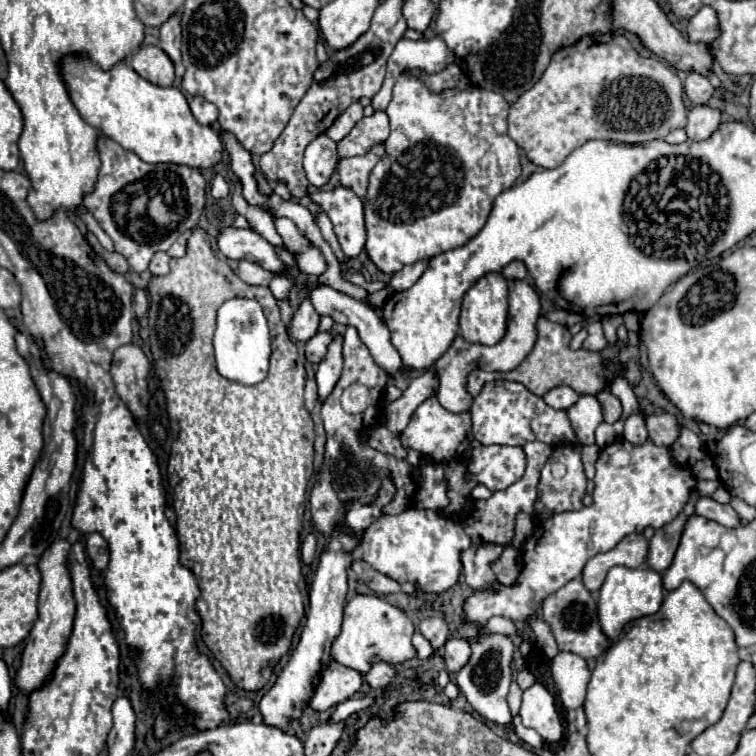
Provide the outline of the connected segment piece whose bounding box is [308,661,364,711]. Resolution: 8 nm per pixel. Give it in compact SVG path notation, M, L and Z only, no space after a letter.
M330 661L328 667L322 673L320 685L316 687L310 707L316 711L326 711L350 697L354 697L364 683L364 677L360 671L340 665L338 661Z

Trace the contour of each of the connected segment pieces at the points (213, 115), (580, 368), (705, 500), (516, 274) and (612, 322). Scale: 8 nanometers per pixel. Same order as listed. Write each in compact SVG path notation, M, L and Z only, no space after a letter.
M194 97L194 99L190 101L190 109L192 109L194 119L196 119L200 125L214 125L216 119L218 119L218 109L216 109L216 105L204 101L202 97Z
M546 317L538 319L538 339L534 349L528 353L528 357L512 371L508 373L488 373L482 369L474 369L468 377L468 393L472 397L476 397L476 393L480 393L482 385L488 381L496 381L496 379L506 379L506 381L518 381L522 385L526 385L532 393L536 395L544 395L548 389L560 387L560 385L568 385L572 387L578 395L596 395L600 389L606 387L606 379L604 379L604 367L602 367L602 355L596 351L586 351L586 349L570 349L570 331L564 325L552 323Z
M702 497L696 503L696 513L706 519L712 519L724 527L740 527L740 519L738 519L736 511L732 509L732 505L722 505L722 503L714 501L712 497Z
M512 261L512 263L508 263L500 273L502 273L506 279L526 279L528 269L526 269L526 265L524 265L522 261Z
M608 315L602 319L602 327L604 327L604 335L610 343L616 343L618 337L616 337L616 327L622 325L622 317L620 315Z

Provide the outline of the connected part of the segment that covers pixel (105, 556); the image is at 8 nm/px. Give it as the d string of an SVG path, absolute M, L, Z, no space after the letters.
M90 533L88 541L86 541L86 553L92 561L92 565L96 569L106 569L108 559L110 559L110 551L108 551L108 543L100 533Z

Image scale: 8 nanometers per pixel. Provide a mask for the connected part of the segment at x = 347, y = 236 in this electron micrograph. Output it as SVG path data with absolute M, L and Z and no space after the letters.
M310 185L308 193L312 201L318 203L320 209L330 217L334 233L346 257L358 257L366 243L362 201L350 189L344 187L316 189Z

